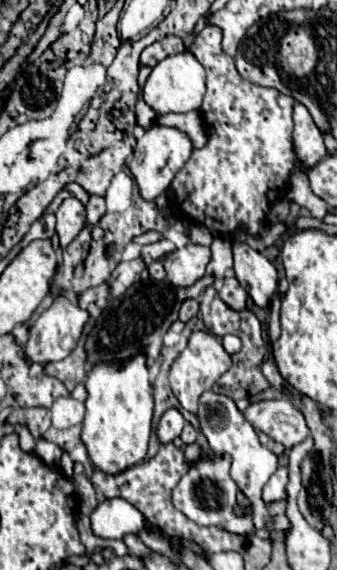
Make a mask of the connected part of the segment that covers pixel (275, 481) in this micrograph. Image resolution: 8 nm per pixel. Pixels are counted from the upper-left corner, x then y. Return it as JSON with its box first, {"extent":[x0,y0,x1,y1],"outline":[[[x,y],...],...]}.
{"extent":[262,467,288,501],"outline":[[[278,467],[278,471],[270,477],[264,485],[262,499],[264,501],[278,501],[286,497],[286,483],[288,483],[288,467]]]}

